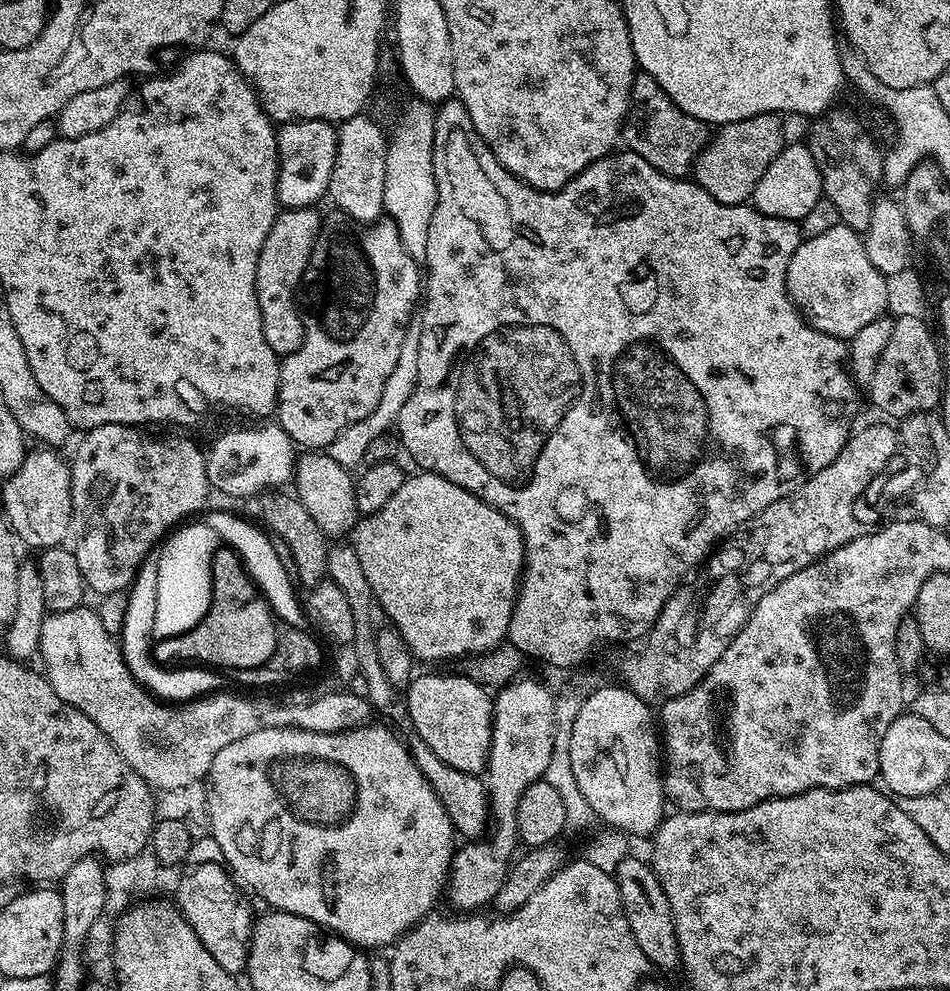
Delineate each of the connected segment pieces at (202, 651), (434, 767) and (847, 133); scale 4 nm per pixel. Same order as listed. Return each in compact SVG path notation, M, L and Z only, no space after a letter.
M220 552L220 556L216 556L216 600L212 600L208 620L204 620L196 632L160 644L160 656L156 661L160 664L168 660L168 656L200 656L200 660L212 660L214 666L249 664L254 668L267 665L274 654L277 631L278 620L268 620L268 608L264 608L264 600L256 596L256 588L248 584L248 576L244 576L244 568L240 568L236 554Z
M336 542L329 547L327 579L338 586L338 590L342 590L346 602L350 605L350 614L354 614L354 638L350 647L354 654L358 654L358 672L362 674L362 678L366 678L366 699L372 705L373 713L382 715L379 717L391 725L396 735L408 747L412 761L416 763L418 770L422 770L422 778L426 778L434 794L438 794L438 802L442 802L453 829L459 835L461 832L465 841L479 841L490 828L488 785L480 776L459 772L454 770L454 766L446 766L446 762L442 762L442 758L438 758L438 754L434 754L434 750L430 750L430 746L422 742L418 730L414 730L414 722L410 722L408 706L402 697L401 689L386 674L381 659L378 658L378 624L372 621L372 608L374 612L377 607L376 595L370 590L370 582L366 582L362 561L358 559L351 543Z
M829 110L811 121L812 133L806 137L806 143L820 167L823 199L834 202L841 224L863 234L870 226L870 214L878 199L876 191L884 184L884 157L882 149L872 141L870 133L864 132L863 122L854 113L836 111Z

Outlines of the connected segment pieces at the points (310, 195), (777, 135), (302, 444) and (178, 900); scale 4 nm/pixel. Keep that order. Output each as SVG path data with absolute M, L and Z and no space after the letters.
M289 120L279 125L276 145L280 169L276 193L285 209L311 208L325 199L338 150L336 130L337 125L331 120Z
M771 112L746 118L742 122L719 125L695 162L695 183L723 204L748 204L758 178L766 174L766 166L770 166L770 162L774 162L784 149L786 137L780 120L783 119L777 113Z
M347 218L339 219L334 221L329 228L327 225L321 231L320 238L316 242L316 248L312 252L311 263L314 267L310 272L312 289L308 292L308 312L306 308L306 315L304 316L304 340L298 346L298 350L294 350L280 361L280 385L278 386L274 416L280 428L289 435L293 443L304 450L327 449L328 445L334 442L334 438L338 438L338 434L342 434L342 430L354 426L354 422L362 422L362 418L369 416L374 410L374 406L378 406L378 402L382 398L382 390L386 387L386 378L390 378L390 374L394 374L394 366L398 366L398 354L402 354L404 339L408 337L410 331L408 323L411 320L413 323L414 313L422 300L421 265L419 268L416 265L419 264L417 257L410 255L406 250L395 222L387 218L381 218L371 224L362 224Z
M223 863L200 864L181 875L174 893L174 903L198 934L202 946L210 950L210 958L222 970L240 974L248 967L248 951L252 941L254 915L246 901L240 900L241 889L231 871Z

